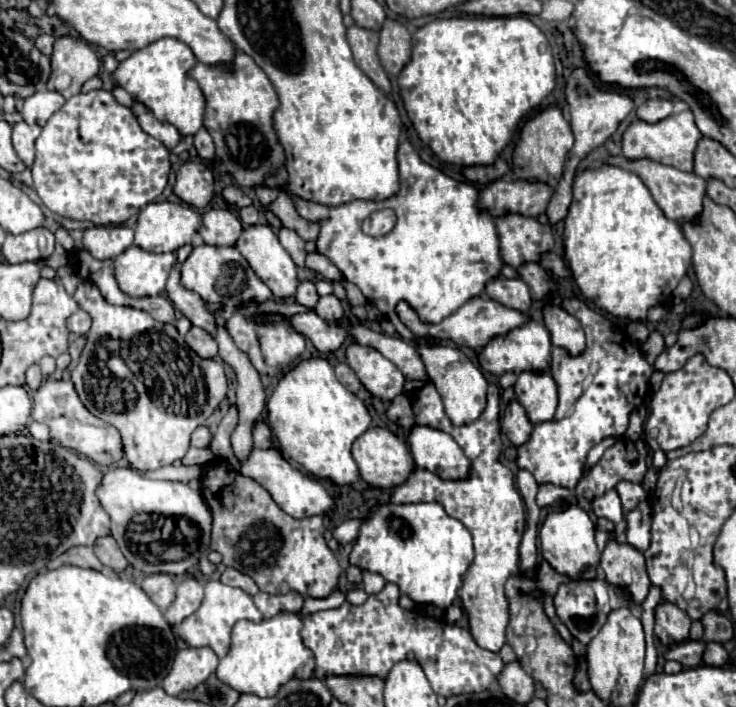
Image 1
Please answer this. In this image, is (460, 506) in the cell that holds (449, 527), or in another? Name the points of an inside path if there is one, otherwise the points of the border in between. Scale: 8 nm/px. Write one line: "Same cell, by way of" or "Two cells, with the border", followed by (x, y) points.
Two cells, with the border (417, 504), (437, 502), (440, 506), (444, 507), (448, 516), (462, 522), (473, 538), (474, 559)

